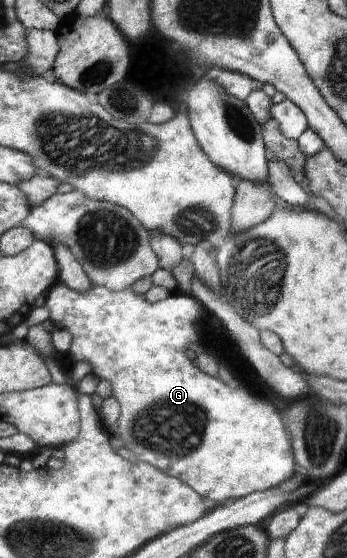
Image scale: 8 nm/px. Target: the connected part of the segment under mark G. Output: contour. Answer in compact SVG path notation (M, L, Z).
M57 283L55 288L51 287L46 294L45 308L50 314L50 320L55 324L56 328L67 330L73 334L71 349L66 353L69 354L75 364L80 360L87 360L91 365L92 371L96 377L109 380L113 384L113 396L117 398L117 402L121 404L121 416L119 424L115 427L115 437L123 441L124 447L133 452L137 461L148 462L154 464L157 468L166 472L166 475L173 475L183 483L188 484L192 489L197 488L197 491L212 507L222 505L227 500L237 500L243 498L251 492L259 492L259 490L267 490L270 487L275 487L287 479L295 475L294 452L291 452L291 444L287 440L287 430L279 418L279 410L275 408L275 404L271 404L267 398L263 396L253 396L249 394L246 387L237 383L226 384L218 376L209 376L201 369L195 368L189 360L189 356L185 354L185 348L189 342L199 344L203 343L199 340L199 333L195 326L199 325L200 321L205 320L206 312L201 305L201 302L195 298L193 294L183 294L179 292L171 292L169 296L158 301L149 301L144 294L135 293L132 287L124 288L120 291L110 291L103 285L93 285L88 291L71 290L65 283Z

